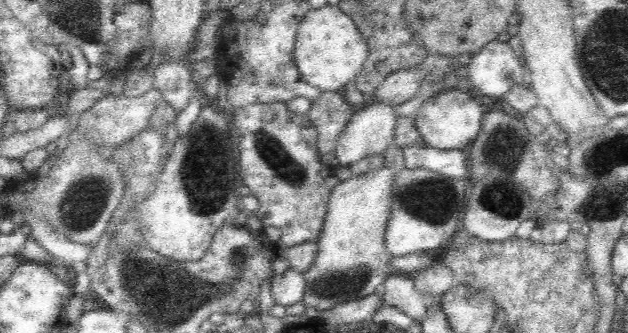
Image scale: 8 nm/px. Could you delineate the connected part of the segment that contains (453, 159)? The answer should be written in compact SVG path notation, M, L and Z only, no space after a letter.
M421 139L403 148L404 163L408 169L424 168L446 177L463 179L469 173L469 161L463 151L432 149Z

